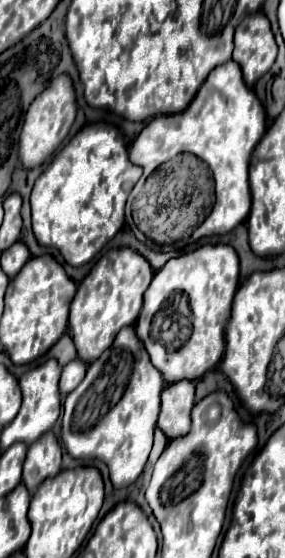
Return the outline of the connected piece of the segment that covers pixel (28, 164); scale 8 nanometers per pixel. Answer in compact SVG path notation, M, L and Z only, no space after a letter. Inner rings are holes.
M67 73L55 77L55 81L51 81L51 85L39 93L33 103L27 109L25 115L25 125L19 137L19 157L25 169L37 167L41 165L47 157L51 157L55 153L55 149L61 145L61 141L67 137L73 121L75 121L75 113L77 113L77 105L75 105L75 89L73 89L73 81L71 77L67 77Z

